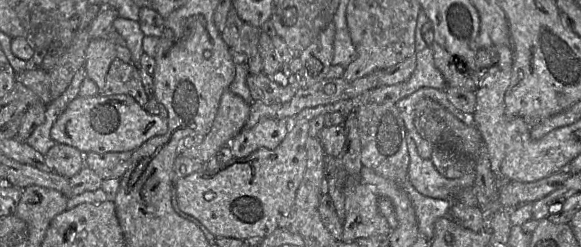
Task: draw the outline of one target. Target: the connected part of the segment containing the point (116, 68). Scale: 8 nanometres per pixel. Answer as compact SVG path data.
M117 58L113 60L100 95L110 96L116 94L130 95L140 106L146 106L149 97L142 84L138 65L124 63Z

